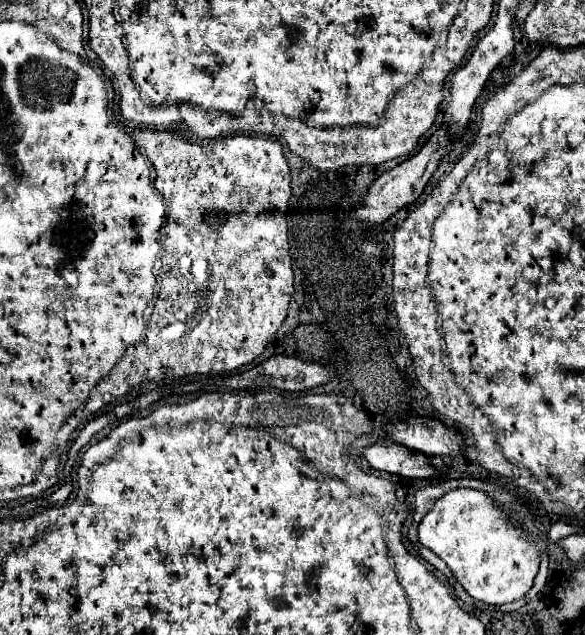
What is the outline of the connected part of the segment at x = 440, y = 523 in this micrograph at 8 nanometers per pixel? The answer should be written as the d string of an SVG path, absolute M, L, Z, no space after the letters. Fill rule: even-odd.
M453 489L445 493L441 499L433 503L431 511L421 519L417 531L419 531L419 543L431 549L437 557L441 557L449 565L455 579L465 587L465 591L473 599L489 603L489 605L503 605L503 603L511 603L515 599L525 597L525 593L531 589L533 579L539 571L537 547L527 539L527 535L519 527L507 521L501 509L483 491Z

